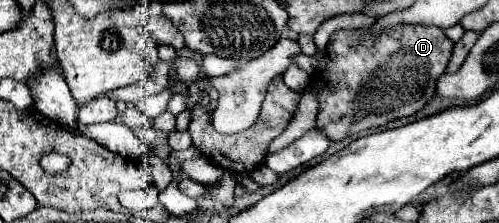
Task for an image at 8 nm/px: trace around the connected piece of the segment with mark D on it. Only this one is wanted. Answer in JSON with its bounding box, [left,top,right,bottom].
[317,25,453,141]

